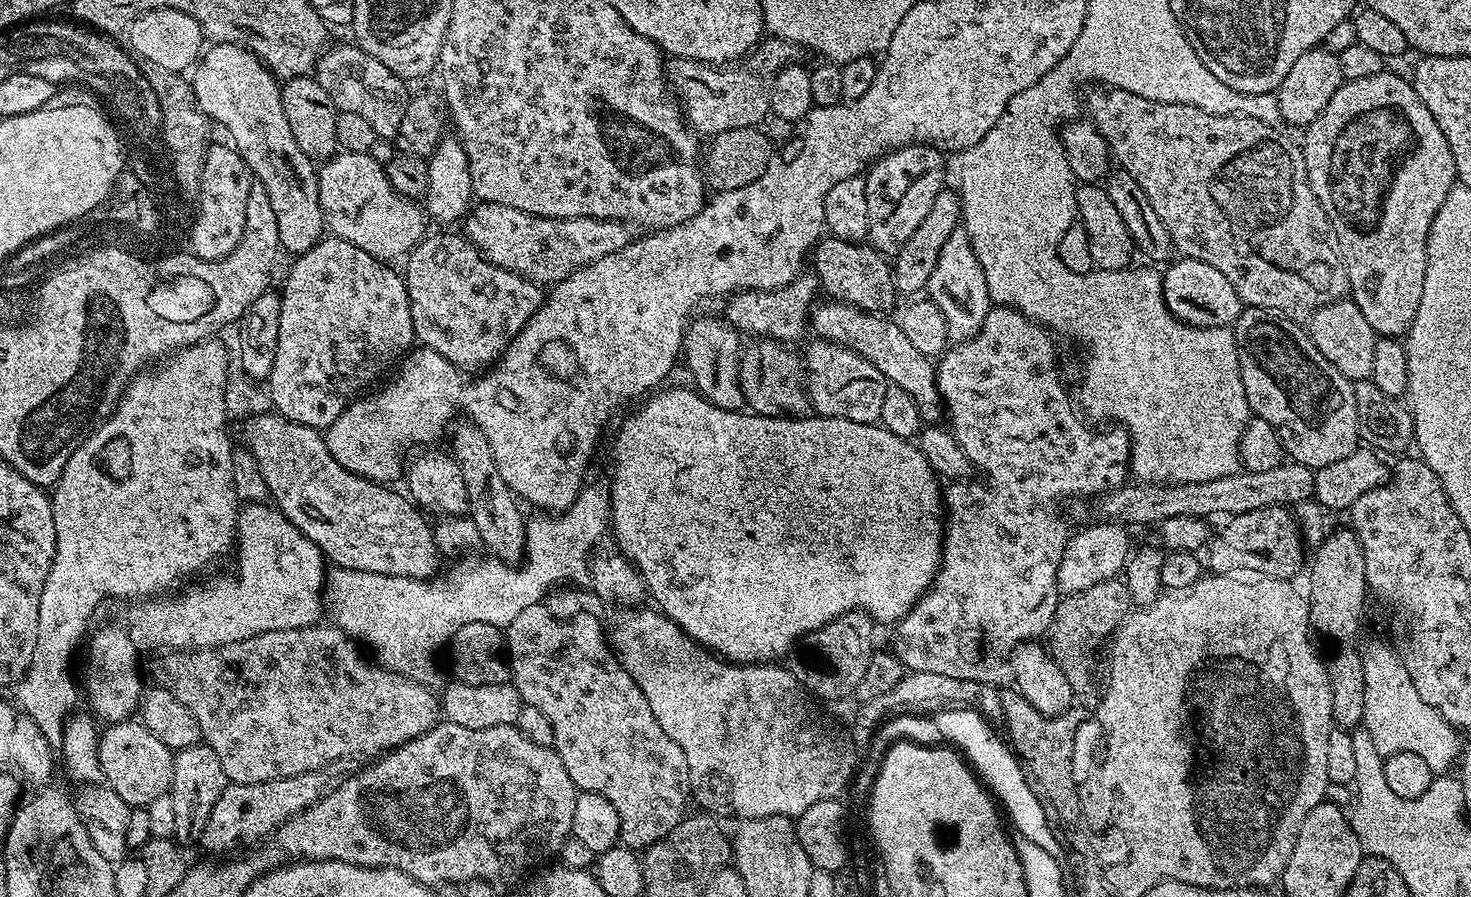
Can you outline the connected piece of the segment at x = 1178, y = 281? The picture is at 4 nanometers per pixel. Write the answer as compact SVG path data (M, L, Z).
M1189 256L1176 258L1163 269L1164 301L1168 309L1184 324L1195 328L1227 328L1235 325L1240 316L1241 303L1238 290L1230 286L1222 270L1214 270L1210 262Z

